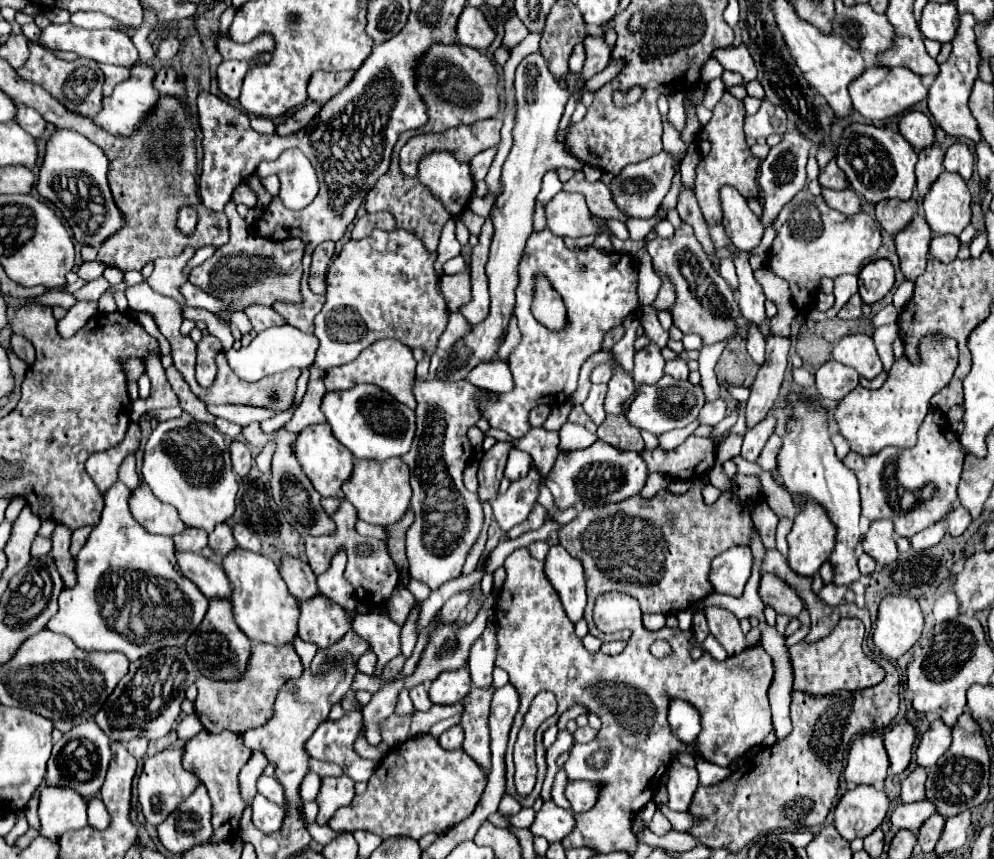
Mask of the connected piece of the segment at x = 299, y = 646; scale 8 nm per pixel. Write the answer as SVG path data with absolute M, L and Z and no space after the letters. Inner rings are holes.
M298 636L294 638L294 648L296 648L296 652L298 652L298 656L300 656L300 660L302 660L304 666L308 666L308 664L312 662L312 656L314 656L316 650L318 650L316 644L312 644L312 642L304 642L304 640L298 640Z

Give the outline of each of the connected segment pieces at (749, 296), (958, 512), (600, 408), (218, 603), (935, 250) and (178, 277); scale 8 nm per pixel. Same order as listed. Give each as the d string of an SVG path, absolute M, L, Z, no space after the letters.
M728 244L726 248L732 252L732 260L734 260L734 266L738 272L738 280L740 280L740 290L738 290L740 312L748 322L760 324L766 320L766 310L764 310L764 298L766 296L764 296L760 284L752 276L752 268L748 262L750 256L742 250L736 250L734 244Z
M960 504L948 514L948 532L952 534L952 536L960 536L968 526L970 526L970 522L972 522L972 516L970 516L970 512L966 510L966 508L962 508Z
M592 384L590 394L584 400L584 404L582 404L582 408L586 410L586 414L592 418L592 422L596 426L600 426L604 422L604 418L606 418L606 412L604 412L604 396L606 396L606 390L608 390L606 384Z
M210 598L210 606L204 620L196 628L196 632L190 634L186 642L186 652L190 660L196 664L196 670L216 680L230 680L230 678L240 676L240 672L244 672L246 668L250 648L252 648L252 640L236 626L234 616L232 616L232 604L226 598L222 600Z
M952 234L934 236L930 242L930 254L940 262L952 262L956 258L958 248L960 248L960 240Z
M187 246L184 252L176 258L158 258L152 276L148 278L150 288L158 294L174 298L180 306L184 306L186 300L180 294L180 286L188 281L188 276L183 274L183 270L195 252L195 248Z

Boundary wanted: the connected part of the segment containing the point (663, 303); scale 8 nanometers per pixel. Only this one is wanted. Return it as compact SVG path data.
M660 274L662 278L662 286L660 286L660 292L658 292L658 298L654 300L654 308L656 310L666 310L668 306L672 306L672 300L674 300L674 292L672 292L672 286L668 284L668 280Z

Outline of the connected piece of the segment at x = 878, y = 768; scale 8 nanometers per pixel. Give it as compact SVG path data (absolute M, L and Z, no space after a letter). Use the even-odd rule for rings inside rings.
M866 732L852 742L844 776L848 784L876 784L888 776L888 768L882 736Z

